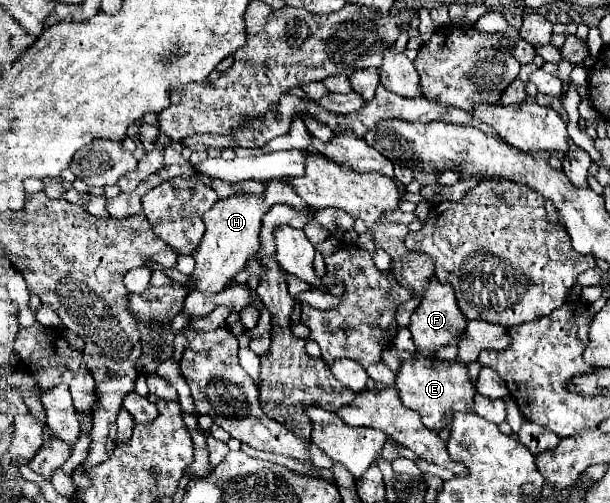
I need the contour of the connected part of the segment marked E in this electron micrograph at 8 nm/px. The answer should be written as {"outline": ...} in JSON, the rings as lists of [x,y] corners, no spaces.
{"outline":[[[402,359],[400,373],[396,377],[396,387],[400,391],[400,399],[408,409],[414,409],[420,413],[422,423],[432,429],[432,431],[442,431],[442,421],[446,417],[446,411],[456,413],[456,411],[468,411],[472,413],[474,405],[474,395],[476,395],[476,381],[470,377],[468,369],[464,363],[446,363],[442,361],[444,367],[424,367],[420,361],[414,359]]]}

